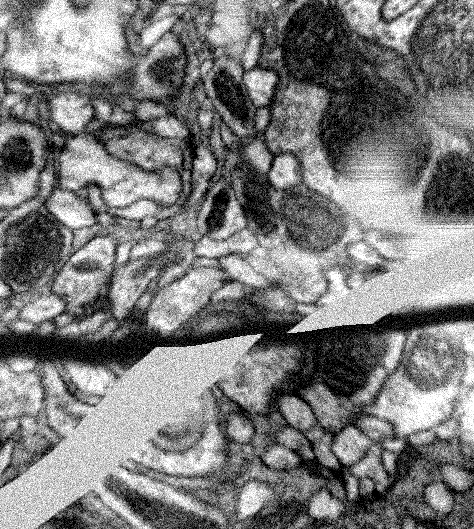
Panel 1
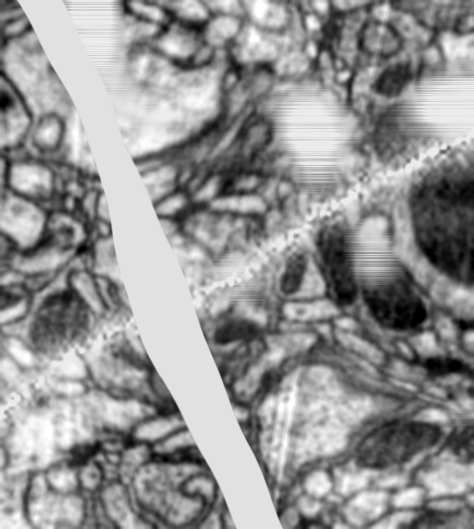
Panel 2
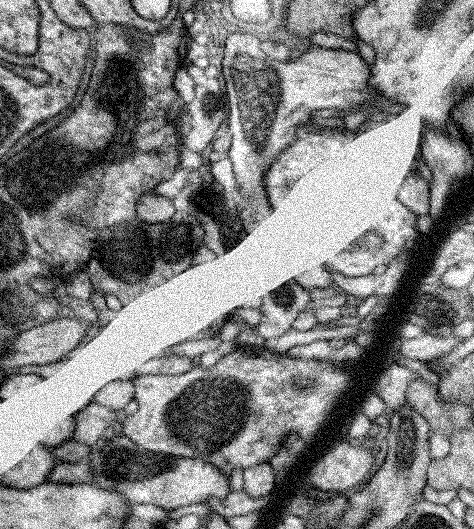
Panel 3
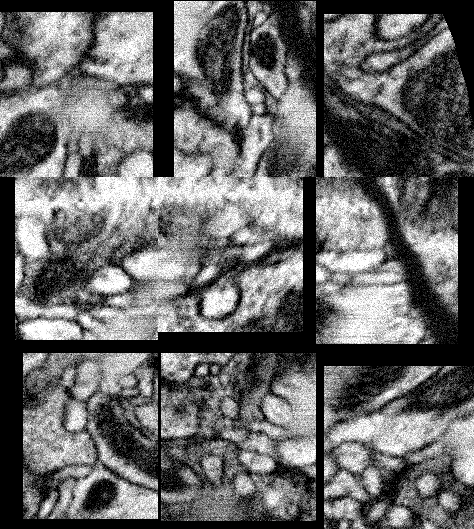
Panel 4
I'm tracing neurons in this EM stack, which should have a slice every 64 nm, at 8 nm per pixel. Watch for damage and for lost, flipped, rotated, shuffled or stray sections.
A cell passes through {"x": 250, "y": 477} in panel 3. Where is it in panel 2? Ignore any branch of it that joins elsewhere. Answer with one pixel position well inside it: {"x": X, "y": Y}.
{"x": 318, "y": 482}

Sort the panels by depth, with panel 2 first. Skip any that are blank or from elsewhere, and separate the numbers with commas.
2, 1, 4, 3

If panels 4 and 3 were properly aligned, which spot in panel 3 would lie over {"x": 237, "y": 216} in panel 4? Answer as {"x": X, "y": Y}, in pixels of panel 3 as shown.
{"x": 304, "y": 309}

